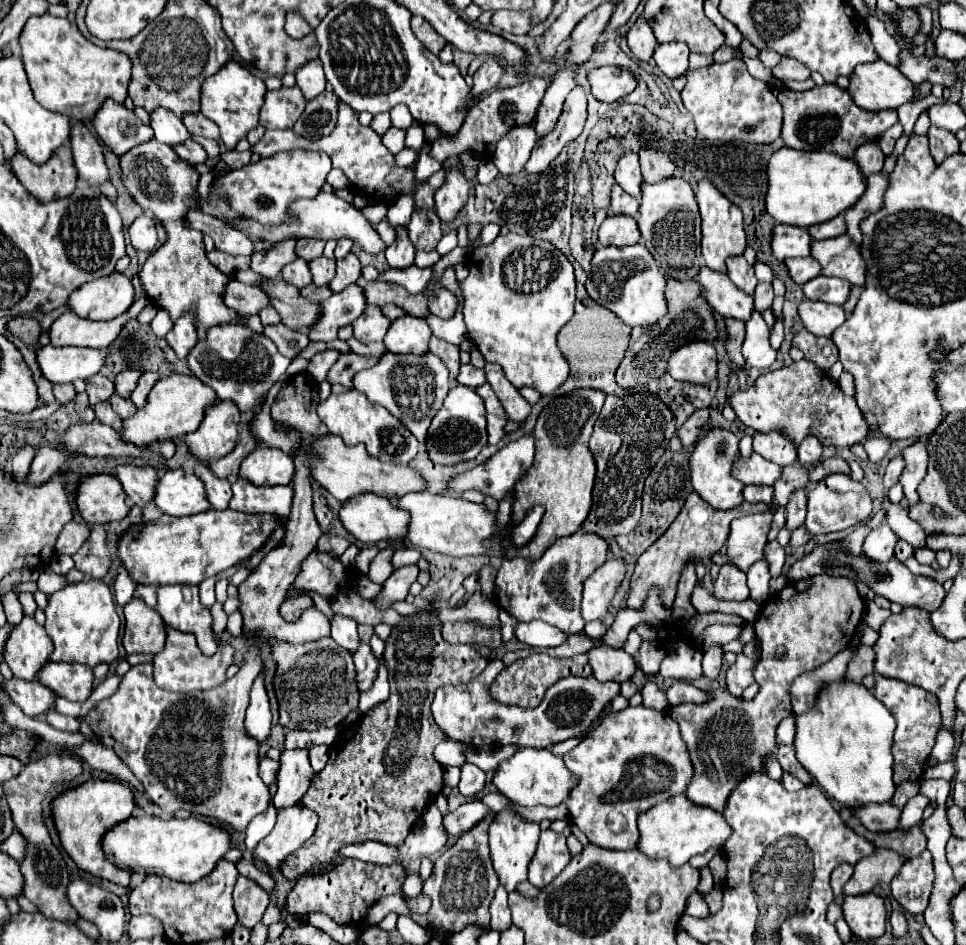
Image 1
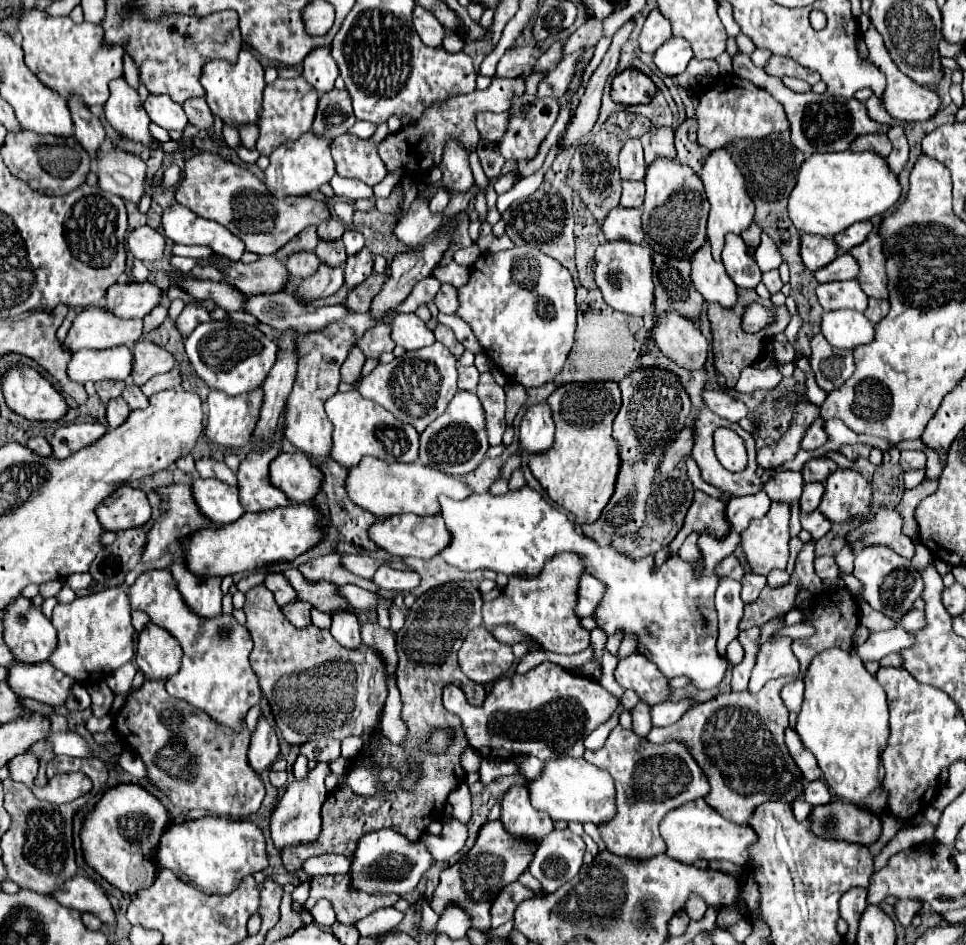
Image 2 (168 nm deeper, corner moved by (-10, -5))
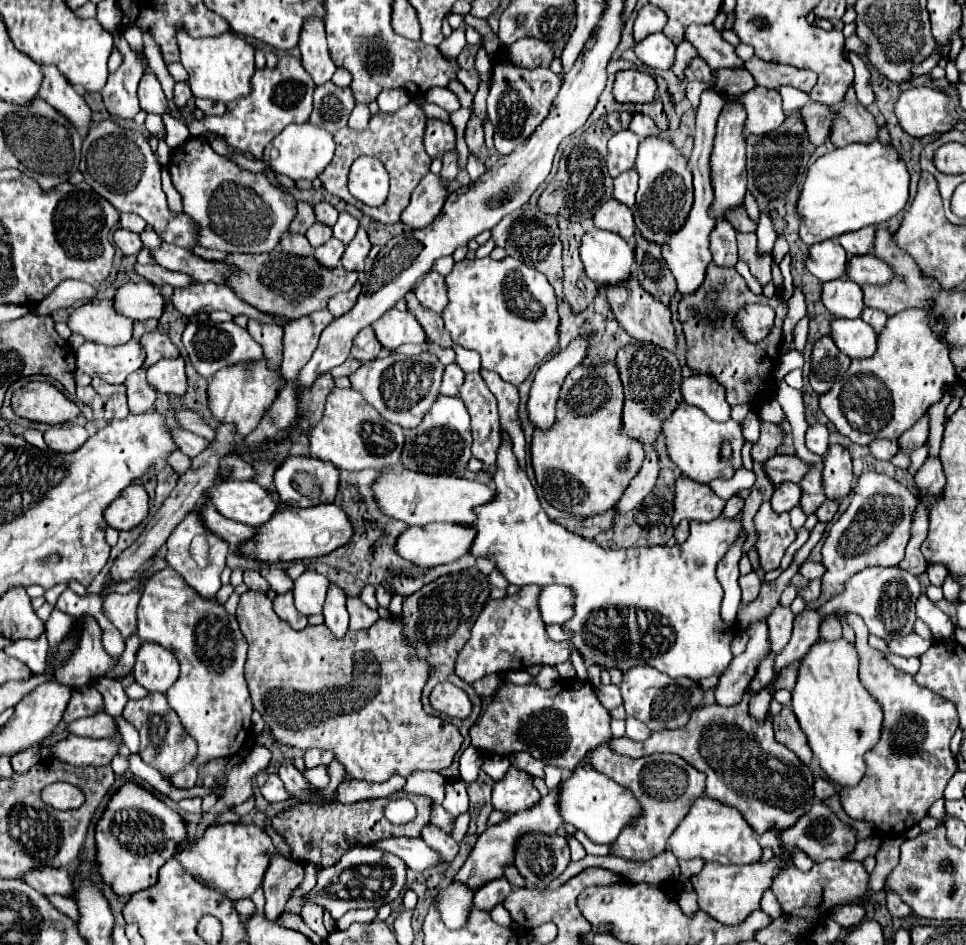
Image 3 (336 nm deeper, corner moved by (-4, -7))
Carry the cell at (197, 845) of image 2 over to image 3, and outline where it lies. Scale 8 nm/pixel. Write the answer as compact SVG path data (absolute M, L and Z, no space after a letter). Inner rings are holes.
M224 823L206 827L196 843L176 853L176 859L192 877L198 877L198 881L202 881L206 887L222 893L228 899L244 899L260 887L272 851L274 845L270 837L258 825Z

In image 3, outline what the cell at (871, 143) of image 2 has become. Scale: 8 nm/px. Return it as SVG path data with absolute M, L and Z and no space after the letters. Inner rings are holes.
M838 103L838 119L832 131L834 147L846 147L848 143L872 143L878 139L878 125L874 115L862 105Z

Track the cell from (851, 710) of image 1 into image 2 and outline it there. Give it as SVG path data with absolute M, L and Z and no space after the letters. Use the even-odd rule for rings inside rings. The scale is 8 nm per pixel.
M826 649L814 657L806 677L802 711L796 731L806 749L816 757L828 787L844 801L866 803L880 813L886 807L886 793L880 789L884 775L880 753L888 741L886 693L858 659L856 649Z

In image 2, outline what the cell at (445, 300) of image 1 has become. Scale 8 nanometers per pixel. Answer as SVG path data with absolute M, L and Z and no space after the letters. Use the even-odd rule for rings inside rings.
M442 283L442 289L436 293L434 303L436 303L440 313L452 315L458 309L458 291L456 291L456 287L452 287L448 283Z

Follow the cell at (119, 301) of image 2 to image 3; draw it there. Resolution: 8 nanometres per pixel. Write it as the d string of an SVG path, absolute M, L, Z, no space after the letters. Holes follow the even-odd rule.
M148 281L140 283L126 283L116 289L114 295L114 309L130 317L134 321L146 321L146 319L158 319L162 315L166 301L160 293L160 289Z

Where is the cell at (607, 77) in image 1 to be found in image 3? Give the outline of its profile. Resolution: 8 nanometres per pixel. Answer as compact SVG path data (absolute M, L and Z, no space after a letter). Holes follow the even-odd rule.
M618 71L612 93L618 103L650 103L656 93L656 83L648 73Z

